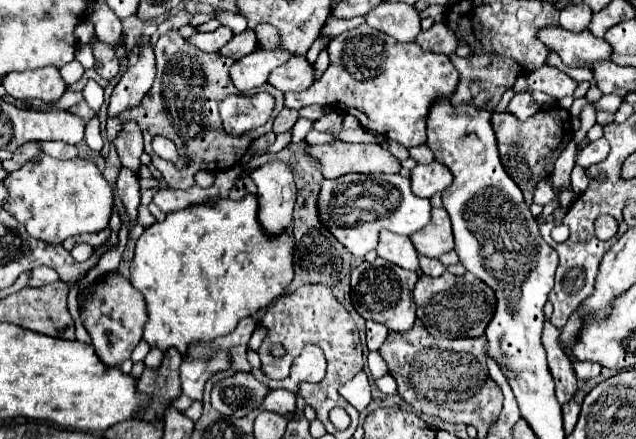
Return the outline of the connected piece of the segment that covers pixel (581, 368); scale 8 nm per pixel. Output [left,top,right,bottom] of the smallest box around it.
[573,361,601,381]

